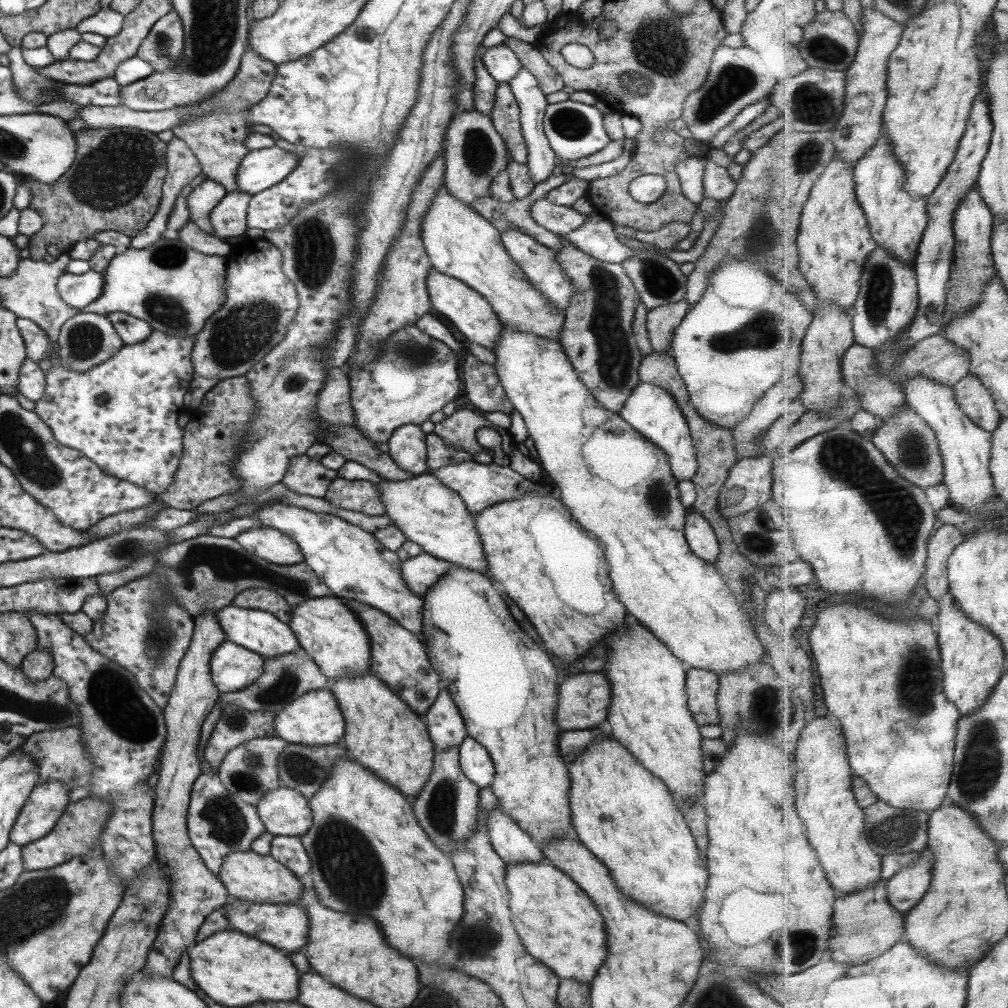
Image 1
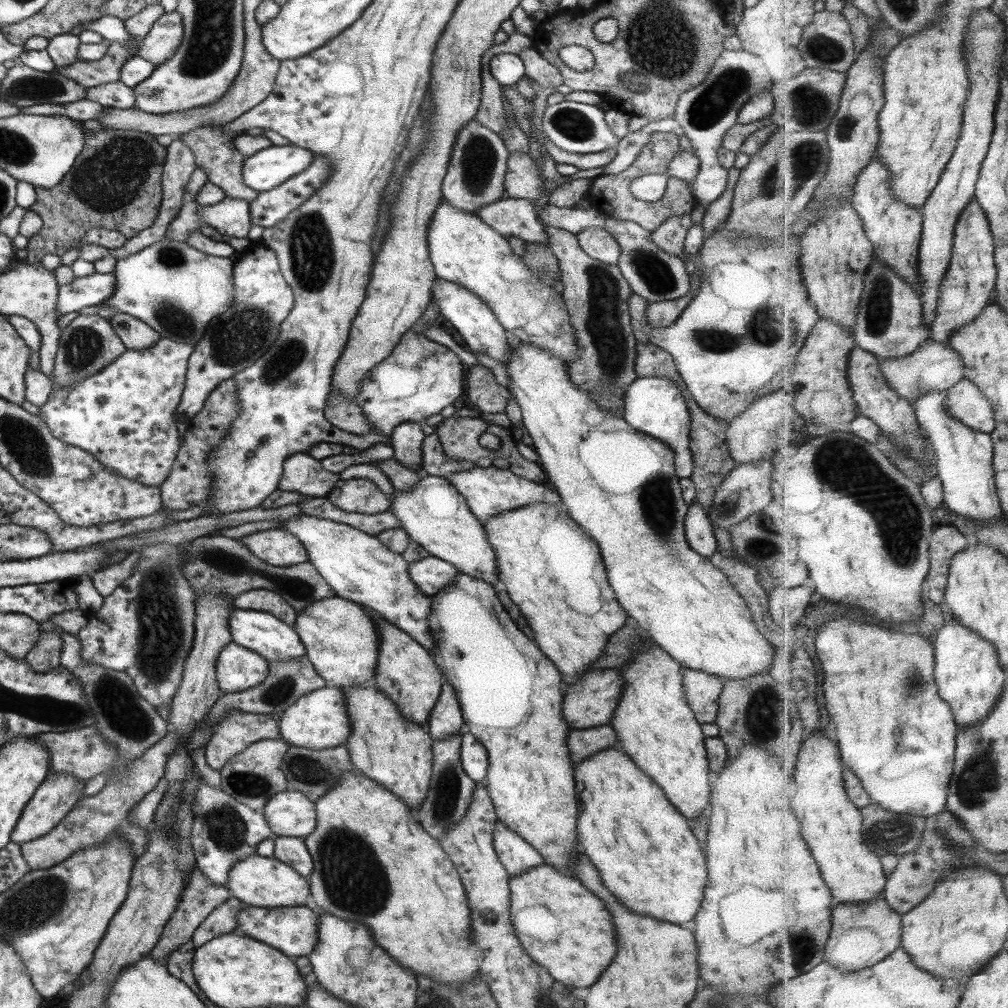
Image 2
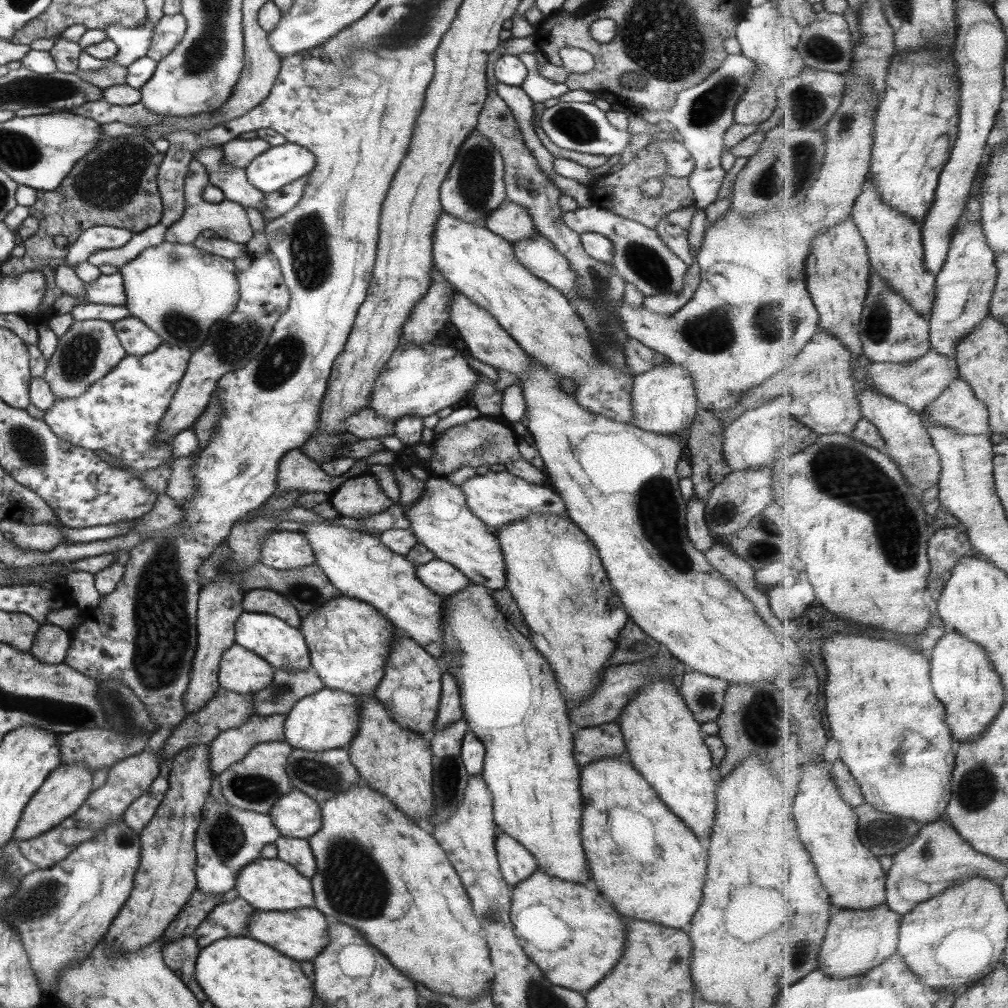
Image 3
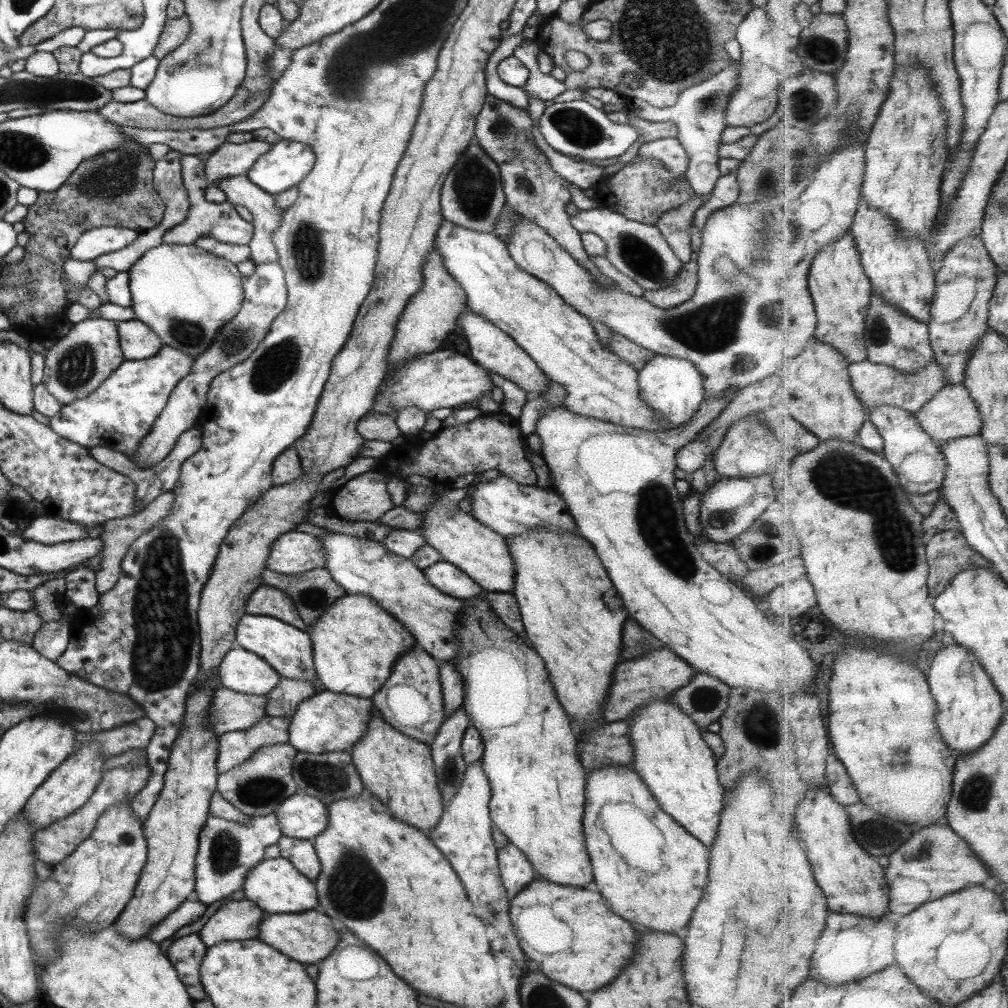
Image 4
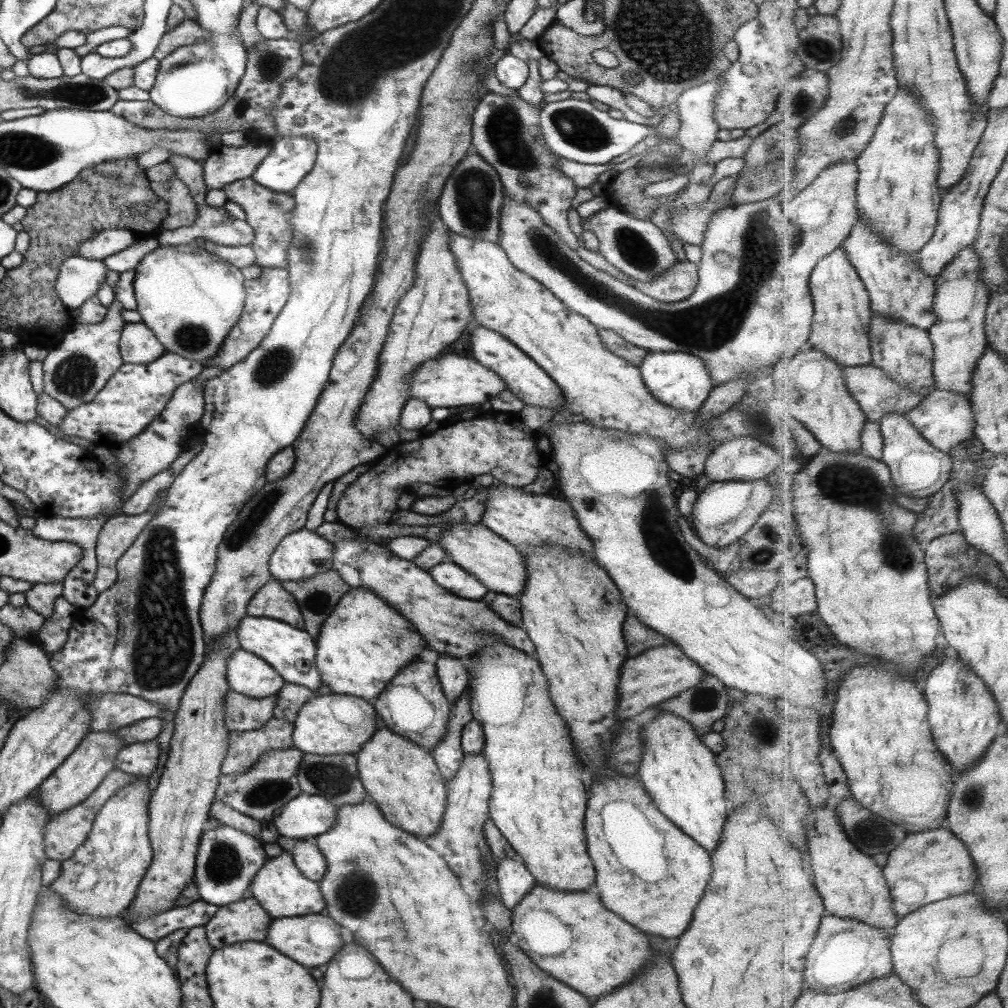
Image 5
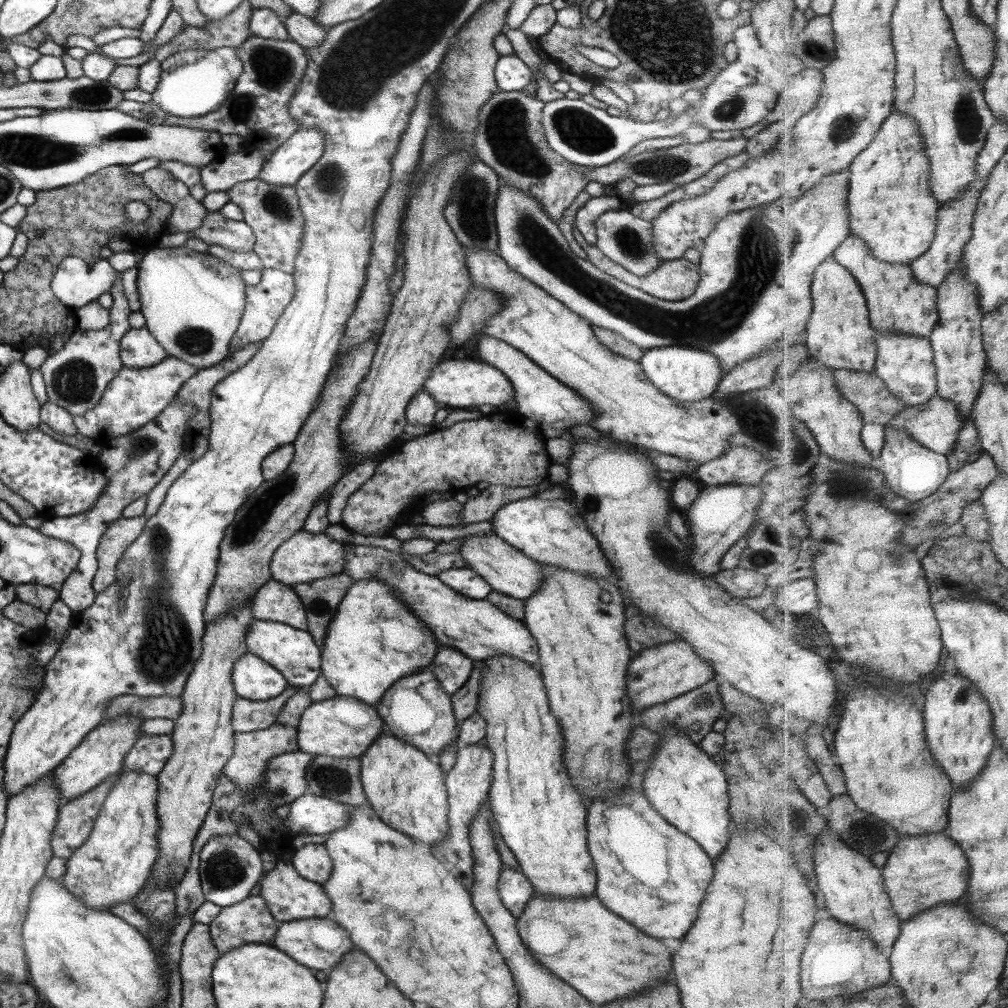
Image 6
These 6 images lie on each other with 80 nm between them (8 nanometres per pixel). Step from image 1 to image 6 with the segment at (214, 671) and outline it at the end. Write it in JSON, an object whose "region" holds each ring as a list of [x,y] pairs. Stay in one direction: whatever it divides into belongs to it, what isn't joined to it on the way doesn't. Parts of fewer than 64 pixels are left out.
{"region":[[[251,653],[234,662],[231,680],[236,696],[253,701],[275,698],[289,685],[280,672]]]}

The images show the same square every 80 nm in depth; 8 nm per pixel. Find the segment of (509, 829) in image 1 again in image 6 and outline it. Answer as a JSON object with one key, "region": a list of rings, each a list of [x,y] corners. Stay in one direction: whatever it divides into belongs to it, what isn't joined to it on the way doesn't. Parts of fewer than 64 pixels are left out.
{"region":[[[503,865],[502,871],[498,878],[498,897],[502,905],[516,919],[521,916],[525,910],[527,901],[532,898],[534,891],[528,880],[518,869],[513,871],[506,865]]]}

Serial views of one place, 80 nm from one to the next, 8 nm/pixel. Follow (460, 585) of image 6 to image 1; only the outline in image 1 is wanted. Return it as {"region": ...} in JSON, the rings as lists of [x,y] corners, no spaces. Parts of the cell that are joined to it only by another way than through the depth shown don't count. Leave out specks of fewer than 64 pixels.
{"region":[[[421,553],[401,562],[399,574],[407,588],[421,597],[430,590],[439,577],[443,577],[443,574],[451,569],[451,566],[450,563],[438,560],[430,554]]]}

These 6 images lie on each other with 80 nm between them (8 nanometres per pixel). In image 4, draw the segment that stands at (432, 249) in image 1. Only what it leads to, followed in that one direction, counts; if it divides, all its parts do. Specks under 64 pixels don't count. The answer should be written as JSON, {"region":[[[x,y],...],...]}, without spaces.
{"region":[[[442,220],[435,235],[435,246],[445,268],[465,293],[466,308],[484,318],[512,338],[539,367],[539,370],[565,391],[564,407],[577,416],[588,416],[601,422],[637,430],[659,431],[658,416],[641,400],[637,382],[638,371],[608,351],[595,334],[592,324],[573,308],[563,303],[548,284],[521,270],[511,260],[504,240],[489,232],[475,232],[459,228]]]}

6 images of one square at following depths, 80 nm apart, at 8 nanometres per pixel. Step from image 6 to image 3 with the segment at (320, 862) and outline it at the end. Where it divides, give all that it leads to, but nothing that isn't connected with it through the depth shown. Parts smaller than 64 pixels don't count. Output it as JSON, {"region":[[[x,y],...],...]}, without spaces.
{"region":[[[280,836],[275,842],[276,858],[290,864],[301,876],[310,879],[316,864],[307,839]]]}

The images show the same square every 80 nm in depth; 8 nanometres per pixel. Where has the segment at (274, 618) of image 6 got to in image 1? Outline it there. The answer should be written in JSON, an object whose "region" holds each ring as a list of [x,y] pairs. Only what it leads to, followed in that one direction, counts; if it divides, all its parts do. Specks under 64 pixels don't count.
{"region":[[[250,588],[239,592],[230,602],[231,605],[239,608],[259,609],[263,612],[270,612],[277,620],[288,624],[291,620],[292,606],[285,602],[279,594],[268,588]]]}

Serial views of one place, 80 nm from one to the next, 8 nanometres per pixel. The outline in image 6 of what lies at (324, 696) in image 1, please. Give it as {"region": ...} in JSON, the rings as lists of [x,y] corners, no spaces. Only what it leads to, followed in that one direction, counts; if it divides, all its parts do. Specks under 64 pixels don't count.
{"region":[[[335,695],[321,702],[312,702],[302,712],[297,726],[296,741],[299,751],[312,756],[359,759],[384,732],[386,732],[385,724],[374,707],[350,696]]]}

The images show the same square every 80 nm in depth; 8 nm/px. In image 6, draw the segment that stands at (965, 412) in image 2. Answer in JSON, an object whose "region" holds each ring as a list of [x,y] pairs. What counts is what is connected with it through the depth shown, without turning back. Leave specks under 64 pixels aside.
{"region":[[[936,394],[925,404],[905,407],[893,417],[890,424],[908,432],[919,444],[946,455],[957,442],[965,421],[960,408],[952,400],[945,400]]]}

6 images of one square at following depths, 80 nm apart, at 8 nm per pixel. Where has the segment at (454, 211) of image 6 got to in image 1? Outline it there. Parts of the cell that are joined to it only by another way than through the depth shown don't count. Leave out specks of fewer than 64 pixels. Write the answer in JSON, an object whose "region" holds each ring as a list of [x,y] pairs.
{"region":[[[470,108],[451,117],[444,136],[442,156],[444,162],[442,185],[453,198],[470,206],[472,202],[490,196],[489,185],[505,169],[508,155],[491,120]]]}

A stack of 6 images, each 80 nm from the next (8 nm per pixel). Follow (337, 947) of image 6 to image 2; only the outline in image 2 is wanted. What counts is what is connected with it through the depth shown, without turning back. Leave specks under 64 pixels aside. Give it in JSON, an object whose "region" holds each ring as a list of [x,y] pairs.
{"region":[[[244,903],[242,905],[244,908],[236,916],[236,932],[263,942],[275,950],[279,948],[279,952],[292,959],[313,952],[318,941],[318,915],[305,905],[279,908],[257,908]]]}

